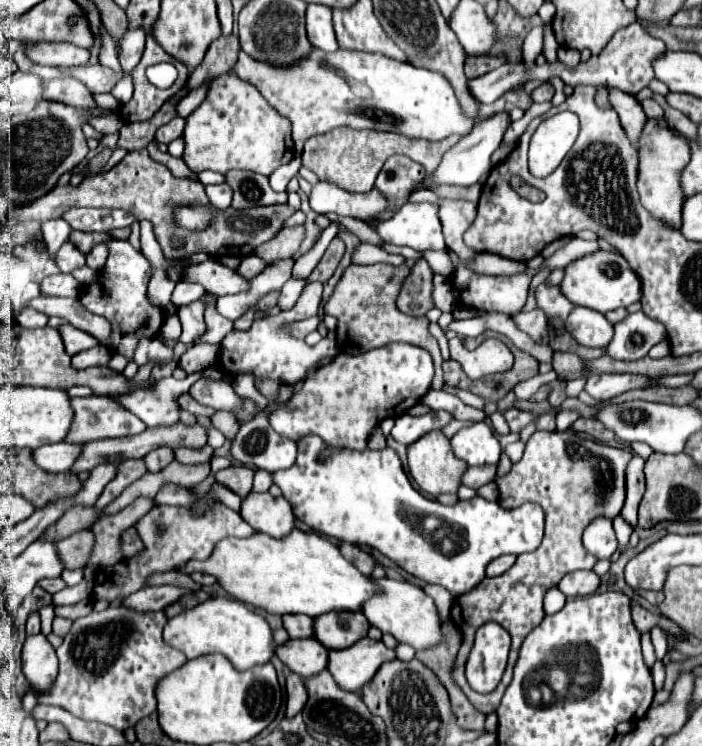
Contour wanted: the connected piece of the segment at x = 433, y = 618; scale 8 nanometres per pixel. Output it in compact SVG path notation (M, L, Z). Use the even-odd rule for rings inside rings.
M391 578L379 580L379 586L383 588L383 594L371 598L363 606L363 614L367 616L371 626L377 626L381 632L393 634L397 642L409 644L415 650L433 648L443 640L441 616L437 614L435 602L423 592L423 588L405 580L391 580Z

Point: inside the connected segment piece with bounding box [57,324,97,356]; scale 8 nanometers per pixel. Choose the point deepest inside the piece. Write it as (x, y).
(75, 340)

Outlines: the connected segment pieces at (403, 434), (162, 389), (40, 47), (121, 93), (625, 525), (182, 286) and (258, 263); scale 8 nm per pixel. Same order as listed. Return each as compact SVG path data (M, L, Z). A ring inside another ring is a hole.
M429 410L423 416L411 416L411 414L403 414L395 420L395 426L391 430L393 440L401 442L401 444L411 444L413 440L419 440L423 434L435 430L435 428L443 428L453 416L449 412L443 410Z
M202 371L187 375L185 380L175 380L173 376L155 382L149 388L139 388L131 394L117 398L123 408L131 410L149 428L179 424L179 396L189 392L191 384L200 379Z
M51 42L51 44L37 44L37 46L25 46L25 54L35 62L43 66L67 67L79 66L87 62L87 50L77 48L69 42Z
M123 74L123 78L111 90L119 102L129 102L133 98L133 78L131 74Z
M615 518L613 520L613 526L615 526L615 534L617 534L617 540L621 546L627 546L629 544L629 536L633 532L633 526L629 526L629 522L625 522L623 518Z
M179 282L173 290L173 296L171 296L171 302L175 306L185 306L197 298L201 298L205 294L205 290L201 290L201 286L197 286L197 282Z
M251 254L251 256L245 256L241 260L241 266L239 266L239 272L247 278L255 278L257 274L261 274L261 270L265 270L267 266L271 266L271 262L265 262L263 258Z

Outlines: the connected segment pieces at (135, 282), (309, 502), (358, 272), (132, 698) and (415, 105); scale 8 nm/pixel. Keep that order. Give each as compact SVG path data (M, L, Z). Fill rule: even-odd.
M111 240L109 242L109 258L105 268L99 272L97 280L87 284L79 296L81 304L95 314L105 316L111 326L113 334L109 334L109 342L99 342L101 346L109 348L113 354L123 354L127 360L133 360L135 348L141 338L155 338L165 314L159 306L149 302L147 286L153 276L153 266L149 264L147 256L133 248L129 240Z
M305 436L297 442L297 446L297 462L289 470L275 472L273 484L281 488L299 520L327 536L377 548L409 574L425 580L427 584L445 586L453 594L453 598L459 598L461 594L473 590L473 586L477 586L485 578L485 568L491 560L503 554L519 556L525 552L533 552L541 544L545 516L541 506L537 504L523 504L517 510L505 510L497 502L487 502L485 498L475 496L471 500L459 500L455 506L443 506L435 498L423 496L411 486L407 474L399 466L401 460L397 452L391 448L365 452L341 450L337 454L331 454L327 460L321 460L319 456L327 448L321 438ZM431 518L433 522L437 522L435 530L427 526L427 520Z
M351 264L339 284L335 286L329 302L325 304L325 314L331 314L337 318L337 346L345 354L361 354L365 350L381 348L389 342L407 342L421 346L431 352L431 358L435 362L435 378L431 388L441 390L443 388L443 358L437 346L437 340L427 332L427 318L413 318L397 310L395 298L403 280L403 272L409 274L407 266L389 266L389 264Z
M123 604L109 606L105 610L91 612L87 616L73 620L71 630L63 636L63 644L57 648L59 676L53 684L53 690L39 698L39 704L51 704L51 706L65 708L67 712L71 712L73 716L81 720L103 722L117 730L135 726L143 716L149 716L151 712L155 712L155 706L157 706L155 690L157 690L159 680L167 676L169 672L177 670L177 666L183 666L187 662L181 650L169 646L163 640L163 628L167 620L169 618L163 610L137 612Z
M317 48L303 62L291 68L273 68L249 58L243 50L235 64L235 72L257 86L265 100L293 124L295 150L303 150L305 138L325 134L337 126L369 128L439 142L451 134L465 136L473 130L475 120L463 114L453 86L443 74L417 68L381 54L337 50L325 54Z

